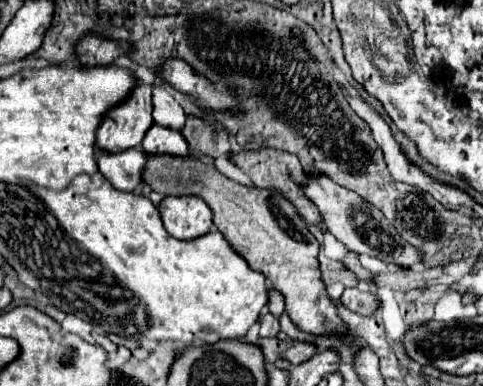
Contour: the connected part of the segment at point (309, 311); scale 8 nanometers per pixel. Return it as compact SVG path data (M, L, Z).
M147 154L145 158L147 164L143 168L143 182L163 196L201 196L213 210L215 228L251 268L265 274L273 288L285 296L285 312L301 330L313 334L343 330L335 306L325 294L317 268L319 242L305 228L295 208L279 192L237 184L223 176L211 162L201 158L169 154Z

